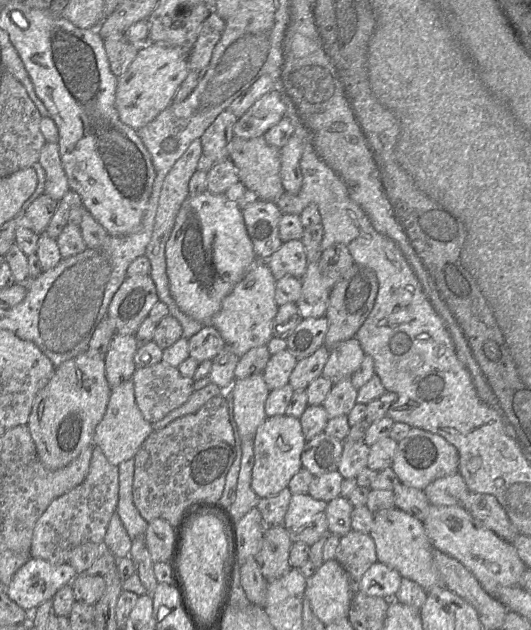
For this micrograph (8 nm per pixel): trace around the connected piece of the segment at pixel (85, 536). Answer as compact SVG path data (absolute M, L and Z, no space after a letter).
M93 447L89 471L84 481L53 500L37 520L32 536L31 558L40 558L52 565L68 563L70 551L82 544L104 544L105 534L119 498L118 466L108 462L99 447Z

